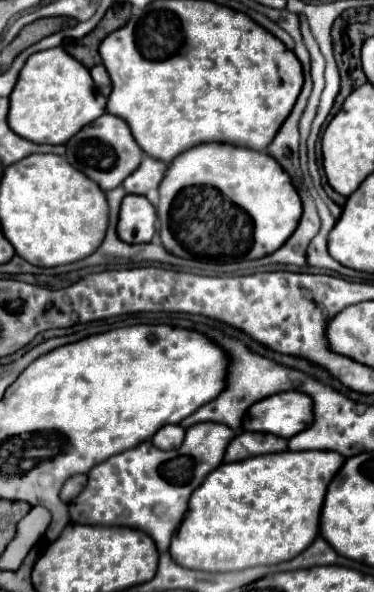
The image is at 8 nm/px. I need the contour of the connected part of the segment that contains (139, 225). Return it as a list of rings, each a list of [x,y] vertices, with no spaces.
[[[126,195],[120,207],[118,237],[126,243],[146,243],[152,239],[156,227],[156,209],[142,195]]]

